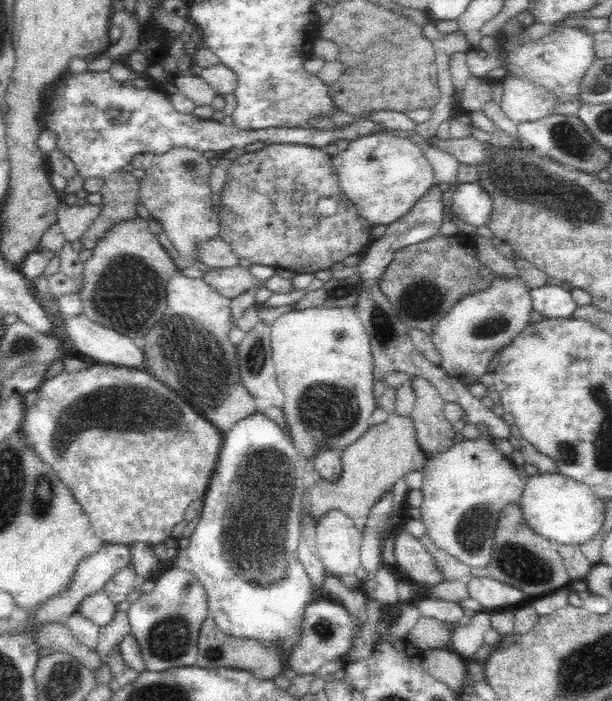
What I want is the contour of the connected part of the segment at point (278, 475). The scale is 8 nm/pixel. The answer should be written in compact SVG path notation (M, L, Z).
M258 409L254 414L238 420L223 434L221 443L218 460L202 498L198 523L190 533L190 542L186 548L177 551L169 565L177 566L198 579L208 597L207 614L222 632L273 646L273 650L277 650L286 662L300 642L304 610L313 601L312 581L297 549L301 533L300 508L306 490L304 474L311 467L294 449L286 429Z

